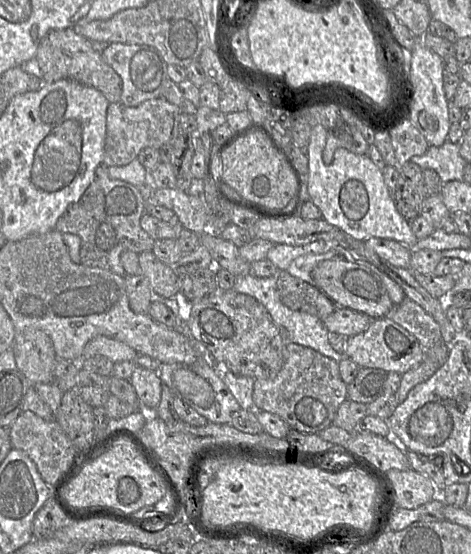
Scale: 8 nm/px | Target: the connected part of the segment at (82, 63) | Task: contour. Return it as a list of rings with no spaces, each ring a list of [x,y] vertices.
[[[74,29],[50,31],[40,40],[34,58],[43,73],[42,79],[45,83],[52,83],[62,79],[75,80],[97,89],[110,103],[120,102],[121,78],[104,60],[102,52],[94,50],[92,42]]]

